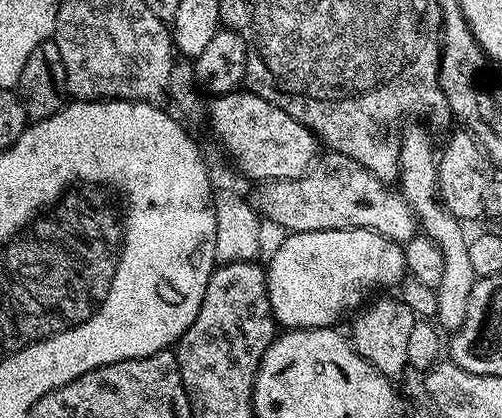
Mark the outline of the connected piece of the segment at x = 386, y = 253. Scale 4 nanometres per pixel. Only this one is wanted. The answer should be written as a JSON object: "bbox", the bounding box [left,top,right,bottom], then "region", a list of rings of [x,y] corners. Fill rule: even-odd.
{"bbox":[265,229,408,329],"region":[[[369,229],[296,231],[288,234],[286,238],[287,240],[272,253],[271,264],[266,264],[265,270],[271,312],[275,314],[276,324],[287,329],[335,327],[342,315],[350,316],[356,309],[364,306],[363,294],[366,291],[371,291],[374,287],[391,287],[394,283],[395,286],[402,284],[408,274],[402,246],[376,231]]]}

